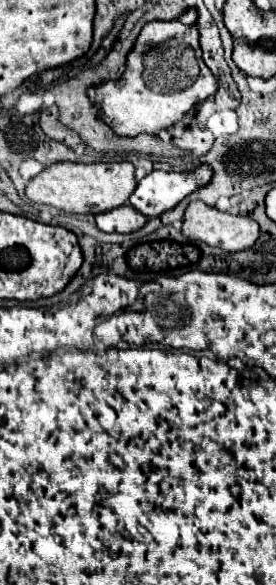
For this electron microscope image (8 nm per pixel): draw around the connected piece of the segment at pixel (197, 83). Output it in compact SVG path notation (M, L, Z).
M152 21L136 39L134 49L128 55L128 65L118 81L106 81L96 87L96 101L104 113L104 123L112 127L120 137L136 137L140 133L160 133L180 121L192 107L200 105L218 91L218 81L202 61L200 33L196 25L184 25L182 21Z

